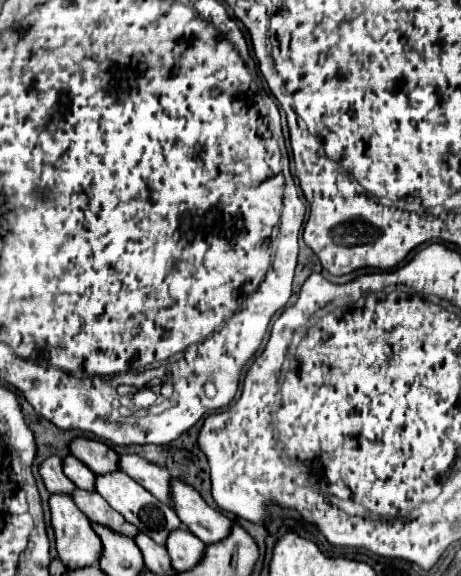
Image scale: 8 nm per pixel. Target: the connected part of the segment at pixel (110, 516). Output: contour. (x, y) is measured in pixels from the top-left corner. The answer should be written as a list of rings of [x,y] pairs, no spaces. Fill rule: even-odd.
[[[76,489],[76,493],[72,495],[76,507],[92,521],[98,525],[104,525],[108,529],[112,529],[114,533],[126,535],[126,537],[136,537],[140,531],[136,529],[136,525],[124,521],[124,517],[120,517],[120,513],[116,513],[106,501],[104,497],[100,497],[98,493],[88,493],[88,491],[80,491]]]

